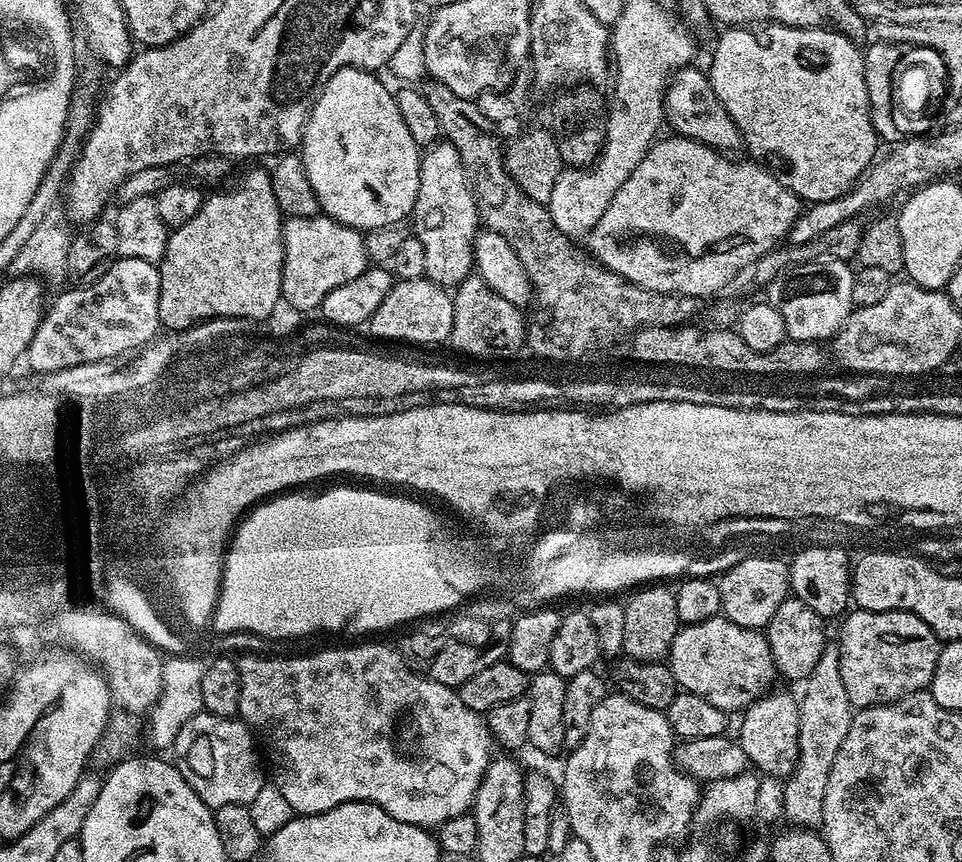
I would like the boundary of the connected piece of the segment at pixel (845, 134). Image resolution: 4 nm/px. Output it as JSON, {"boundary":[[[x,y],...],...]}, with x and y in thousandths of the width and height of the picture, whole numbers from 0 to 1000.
{"boundary":[[[795,28],[787,32],[782,30],[754,31],[749,37],[753,38],[749,39],[748,48],[745,49],[744,57],[740,60],[740,75],[735,75],[734,82],[742,100],[742,109],[746,109],[751,123],[755,123],[755,132],[759,132],[759,137],[763,137],[763,142],[771,155],[773,172],[775,176],[779,176],[777,180],[790,194],[797,195],[801,204],[809,206],[809,211],[813,211],[813,216],[820,218],[824,225],[832,229],[833,233],[849,237],[878,227],[913,181],[913,175],[911,176],[913,159],[904,137],[906,124],[902,122],[900,90],[898,89],[898,66],[895,57],[881,43],[868,35],[862,35],[860,31],[822,32],[812,28]]]}

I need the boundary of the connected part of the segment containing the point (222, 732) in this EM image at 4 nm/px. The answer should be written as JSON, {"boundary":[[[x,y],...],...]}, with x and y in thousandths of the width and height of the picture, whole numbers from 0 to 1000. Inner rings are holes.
{"boundary":[[[208,825],[189,847],[177,869],[178,881],[183,891],[193,903],[193,907],[210,926],[218,939],[227,939],[236,933],[262,932],[277,907],[277,896],[272,882],[266,878],[268,863],[264,850],[253,835],[239,831],[223,831]],[[270,886],[271,891],[270,892]],[[274,894],[274,896],[273,896]]]}

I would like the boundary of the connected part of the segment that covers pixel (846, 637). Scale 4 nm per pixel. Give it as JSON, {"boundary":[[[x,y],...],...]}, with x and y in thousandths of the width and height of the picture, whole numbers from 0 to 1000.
{"boundary":[[[886,708],[875,723],[871,744],[875,796],[879,796],[887,823],[927,817],[968,795],[979,744],[958,717],[948,710]]]}

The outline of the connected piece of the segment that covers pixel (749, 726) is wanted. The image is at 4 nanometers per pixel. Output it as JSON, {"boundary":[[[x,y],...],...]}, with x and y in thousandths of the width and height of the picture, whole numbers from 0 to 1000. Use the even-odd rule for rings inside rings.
{"boundary":[[[799,802],[778,821],[772,823],[768,832],[770,835],[767,857],[773,871],[773,882],[782,885],[787,891],[787,897],[795,896],[798,900],[818,903],[822,900],[830,884],[832,819],[826,806],[807,802]]]}

